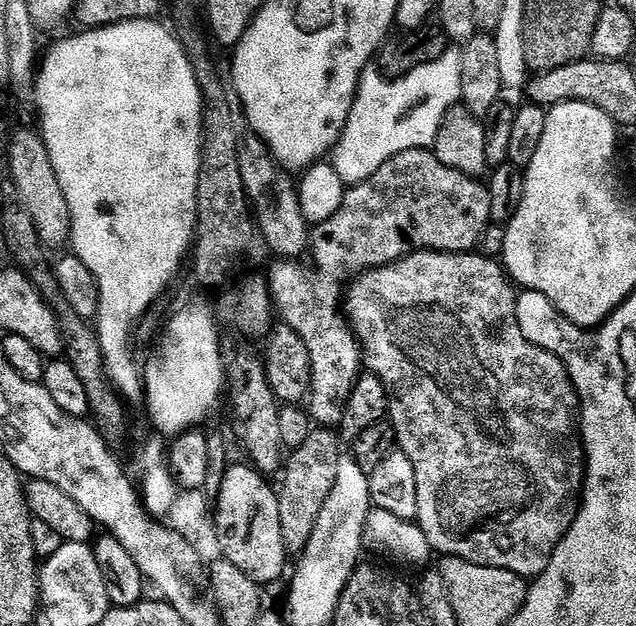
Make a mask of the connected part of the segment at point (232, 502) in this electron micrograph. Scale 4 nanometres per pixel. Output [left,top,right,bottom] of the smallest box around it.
[214,463,290,586]

